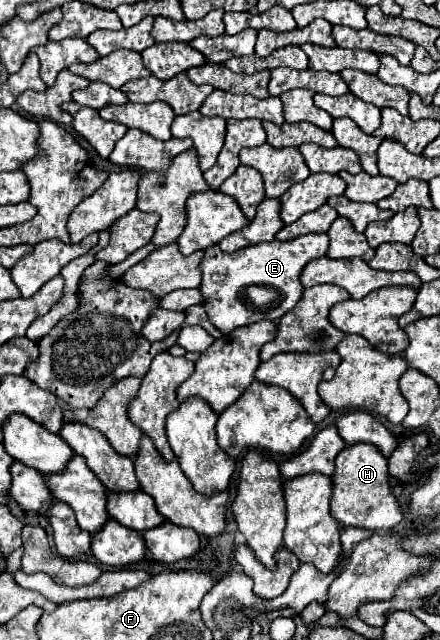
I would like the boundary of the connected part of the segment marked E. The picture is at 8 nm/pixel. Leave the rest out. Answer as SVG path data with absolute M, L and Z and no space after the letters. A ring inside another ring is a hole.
M306 234L290 242L280 242L280 240L262 242L232 254L222 252L218 244L208 246L200 262L200 272L202 272L200 290L204 296L204 310L208 314L208 320L222 334L230 334L236 328L260 320L282 318L288 310L294 308L294 304L300 300L304 292L304 286L300 282L302 268L310 260L326 256L326 250L328 250L326 234ZM254 286L260 286L260 298Z

